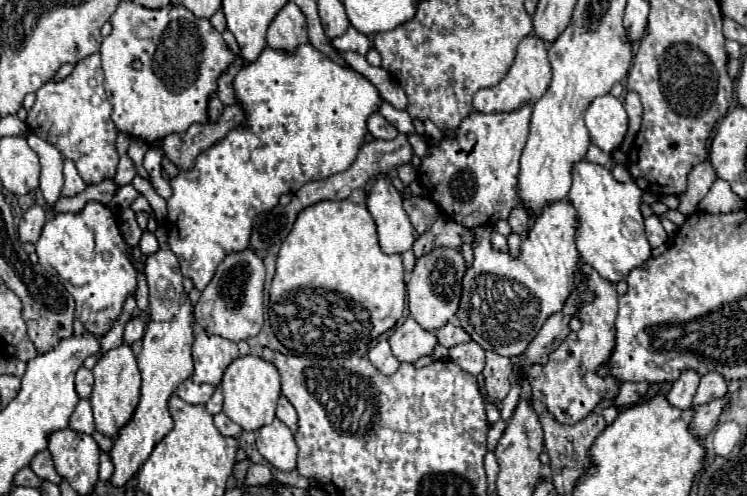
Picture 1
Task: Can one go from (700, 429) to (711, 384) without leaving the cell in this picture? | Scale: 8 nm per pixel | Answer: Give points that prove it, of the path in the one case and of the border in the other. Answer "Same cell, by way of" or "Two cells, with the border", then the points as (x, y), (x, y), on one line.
Two cells, with the border (693, 406), (703, 405), (704, 403), (709, 403), (710, 401), (721, 399), (727, 396)

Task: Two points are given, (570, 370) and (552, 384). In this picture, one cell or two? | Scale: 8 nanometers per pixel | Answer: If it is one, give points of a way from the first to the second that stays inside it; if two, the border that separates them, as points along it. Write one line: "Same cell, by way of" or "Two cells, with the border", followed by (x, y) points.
Same cell, by way of (559, 376)

